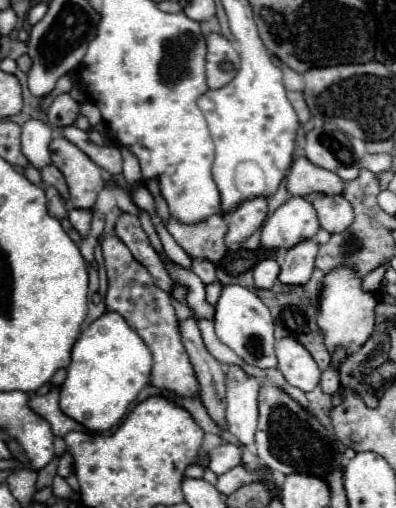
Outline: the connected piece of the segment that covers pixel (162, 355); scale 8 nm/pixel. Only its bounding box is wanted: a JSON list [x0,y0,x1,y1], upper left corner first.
[102,237,200,397]

